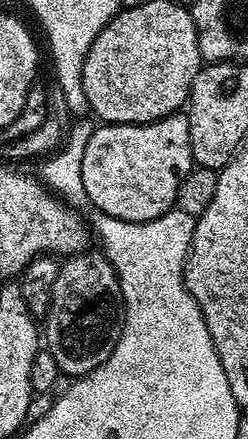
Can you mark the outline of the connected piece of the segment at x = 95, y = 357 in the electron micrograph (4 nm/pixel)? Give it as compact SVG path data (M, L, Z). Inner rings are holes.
M87 249L80 255L69 256L59 266L50 290L50 308L44 317L45 350L56 357L56 365L63 376L87 375L112 357L122 332L123 318L118 274L105 254L98 249Z

